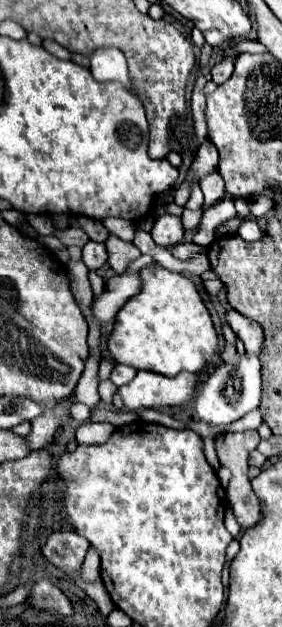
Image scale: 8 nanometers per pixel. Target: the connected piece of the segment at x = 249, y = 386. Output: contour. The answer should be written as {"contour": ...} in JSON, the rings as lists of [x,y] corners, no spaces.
{"contour":[[[244,355],[236,357],[232,363],[220,365],[210,379],[202,385],[202,389],[196,395],[194,409],[200,417],[200,421],[206,421],[212,427],[226,427],[240,417],[244,417],[248,411],[256,409],[262,399],[262,379],[260,379],[260,361],[256,357]]]}

